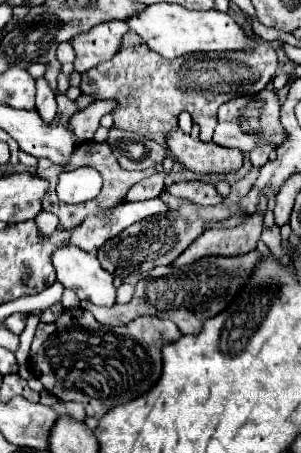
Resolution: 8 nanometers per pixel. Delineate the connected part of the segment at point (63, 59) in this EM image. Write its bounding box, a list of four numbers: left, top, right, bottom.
[56,42,74,64]

